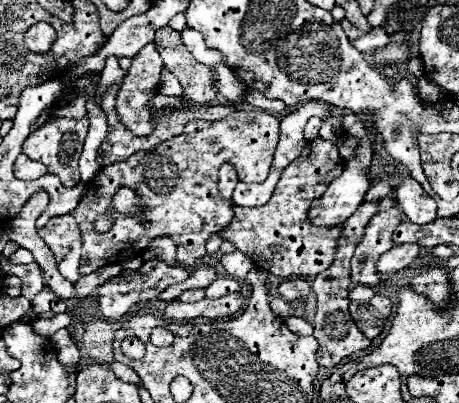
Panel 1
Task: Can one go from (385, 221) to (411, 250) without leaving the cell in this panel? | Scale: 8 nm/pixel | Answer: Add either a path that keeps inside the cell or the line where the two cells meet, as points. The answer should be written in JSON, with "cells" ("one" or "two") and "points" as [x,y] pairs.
{"cells":"two","points":[[382,281],[376,272],[376,264],[378,258],[388,252],[389,249],[392,249],[393,245]]}

